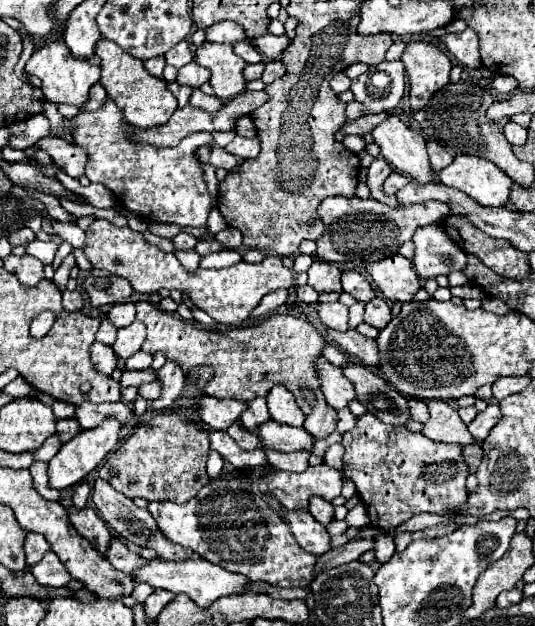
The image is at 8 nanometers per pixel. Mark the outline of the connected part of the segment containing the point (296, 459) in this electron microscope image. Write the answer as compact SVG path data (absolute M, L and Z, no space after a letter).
M262 447L262 451L268 457L268 465L282 471L306 471L308 469L308 457L302 453L278 453L274 449Z

